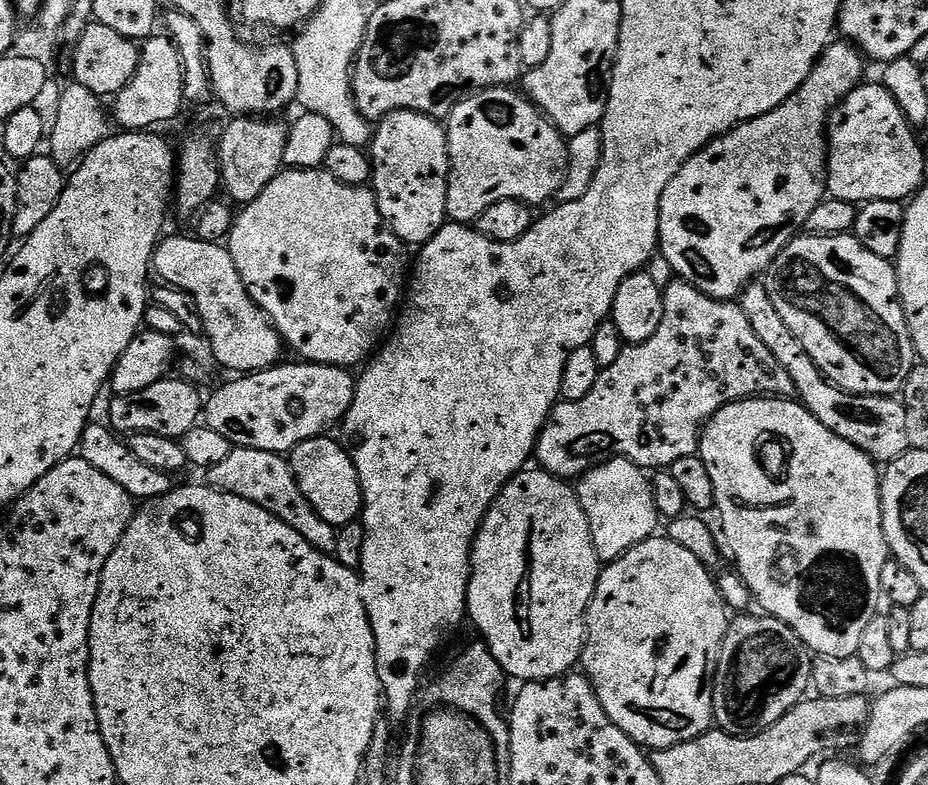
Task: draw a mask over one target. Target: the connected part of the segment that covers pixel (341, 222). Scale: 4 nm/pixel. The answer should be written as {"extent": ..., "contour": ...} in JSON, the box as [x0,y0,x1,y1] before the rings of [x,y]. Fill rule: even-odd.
{"extent":[226,168,410,370],"contour":[[[320,168],[284,170],[281,171],[279,176],[273,178],[270,186],[266,186],[266,190],[262,190],[262,194],[258,194],[258,198],[254,198],[254,202],[243,205],[241,212],[244,213],[241,216],[239,213],[232,221],[232,230],[226,237],[226,247],[234,258],[234,266],[250,294],[250,298],[272,321],[272,325],[276,328],[277,334],[280,335],[281,341],[287,347],[289,344],[300,355],[297,357],[304,362],[332,364],[336,368],[349,370],[355,369],[355,364],[357,366],[363,365],[377,351],[381,341],[385,339],[386,333],[401,307],[402,297],[406,292],[406,281],[410,276],[409,249],[404,241],[399,240],[385,224],[382,214],[378,210],[376,193],[368,186],[338,182],[338,178],[334,178],[326,170]]]}

